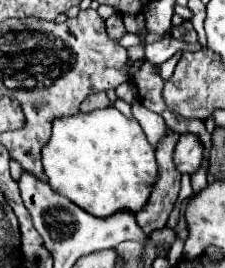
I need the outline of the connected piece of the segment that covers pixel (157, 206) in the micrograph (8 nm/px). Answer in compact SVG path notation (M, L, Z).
M166 131L166 137L156 145L156 161L160 167L160 175L158 175L156 187L152 191L150 203L136 215L138 227L146 235L164 227L164 223L174 207L174 201L178 197L182 175L174 169L174 161L172 161L172 153L174 153L178 139L180 139L180 133Z

